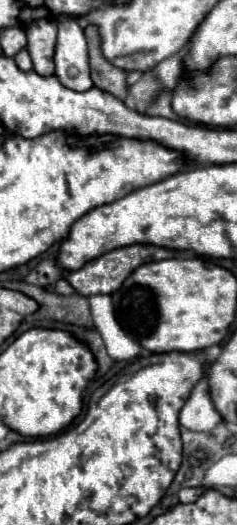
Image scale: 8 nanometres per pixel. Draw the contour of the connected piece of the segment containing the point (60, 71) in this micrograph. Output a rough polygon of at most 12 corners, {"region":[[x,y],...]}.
{"region":[[57,16],[55,76],[89,90],[87,40],[75,16]]}

